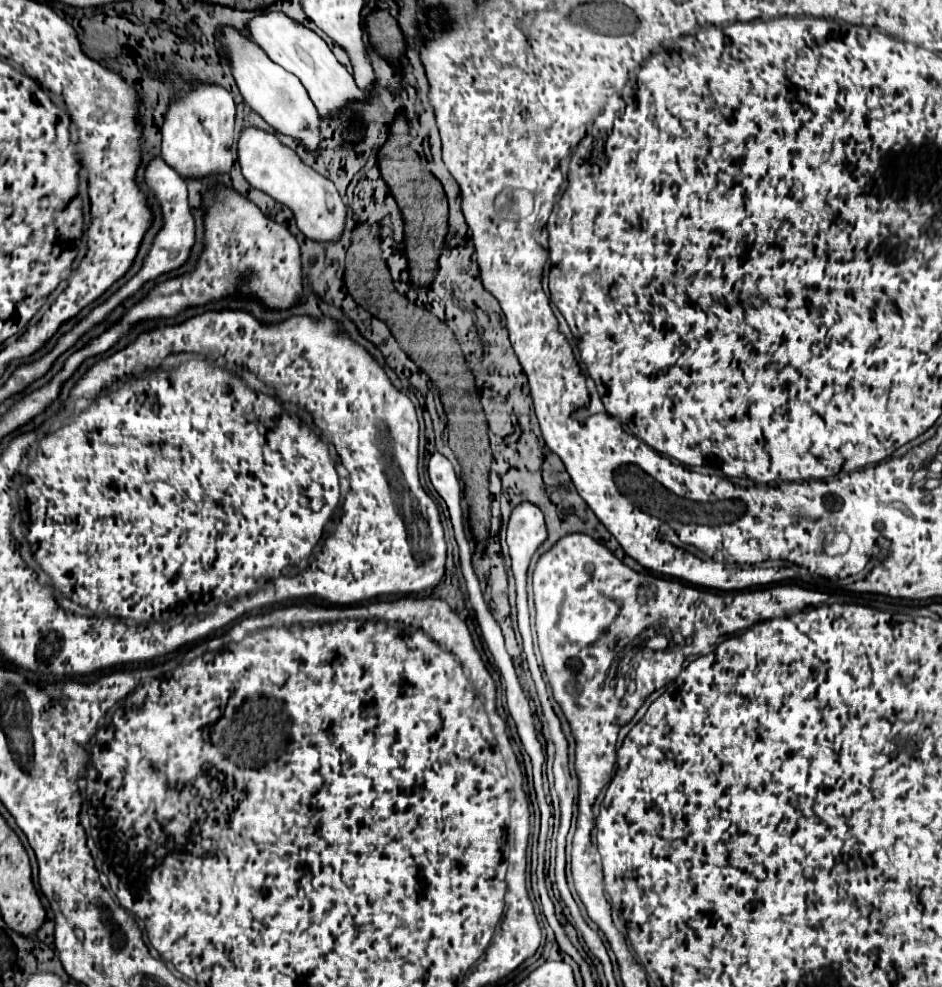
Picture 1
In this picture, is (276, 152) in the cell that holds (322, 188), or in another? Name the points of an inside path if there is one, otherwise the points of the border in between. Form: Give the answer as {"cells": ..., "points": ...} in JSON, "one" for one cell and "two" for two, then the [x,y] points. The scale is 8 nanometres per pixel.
{"cells":"one","points":[[296,176]]}

